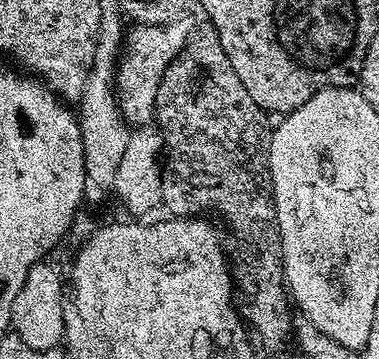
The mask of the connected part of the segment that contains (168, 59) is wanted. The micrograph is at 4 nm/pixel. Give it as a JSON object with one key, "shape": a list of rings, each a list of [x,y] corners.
{"shape":[[[169,23],[171,36],[163,36],[163,32],[143,32],[147,40],[139,40],[139,44],[131,44],[131,48],[139,48],[139,52],[121,52],[122,58],[117,66],[114,85],[117,93],[118,108],[122,121],[130,127],[135,127],[138,122],[149,120],[155,115],[156,98],[162,79],[176,56],[183,50],[183,45],[188,39],[189,32],[182,28],[182,23]]]}

